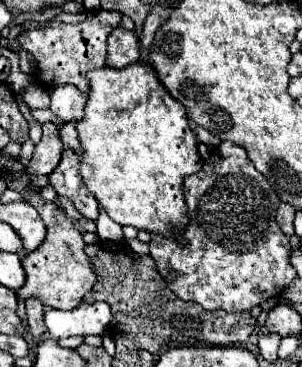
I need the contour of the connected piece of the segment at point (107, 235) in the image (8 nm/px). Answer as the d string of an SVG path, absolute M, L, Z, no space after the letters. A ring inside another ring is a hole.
M99 209L97 235L99 235L103 241L121 241L121 239L123 239L123 229L121 229L121 225L115 223L103 209Z

